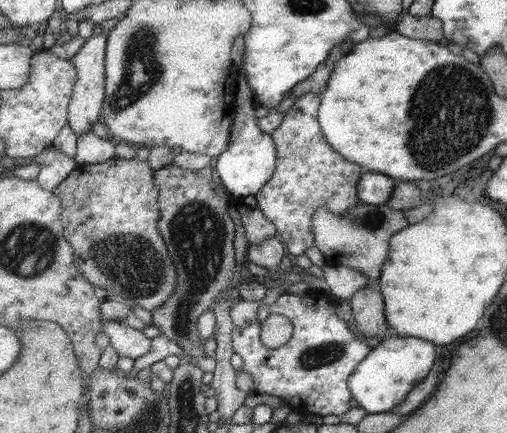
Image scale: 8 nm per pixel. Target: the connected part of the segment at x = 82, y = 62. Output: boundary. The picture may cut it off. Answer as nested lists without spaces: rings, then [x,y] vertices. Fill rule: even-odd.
[[[101,33],[98,36],[92,35],[86,39],[86,42],[80,48],[80,51],[70,59],[76,68],[76,86],[72,91],[70,102],[70,112],[67,116],[67,124],[72,127],[72,131],[76,133],[76,138],[82,133],[92,131],[92,124],[98,120],[98,116],[102,113],[102,100],[106,96],[106,49],[108,35]]]

